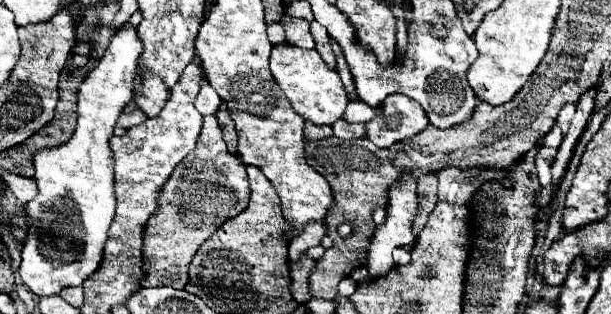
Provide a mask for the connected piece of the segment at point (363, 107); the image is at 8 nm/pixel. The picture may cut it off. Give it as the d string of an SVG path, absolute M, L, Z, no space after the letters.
M351 101L343 113L343 119L349 121L349 123L365 123L365 121L371 121L375 115L379 115L383 107L367 107L367 103L363 101Z

